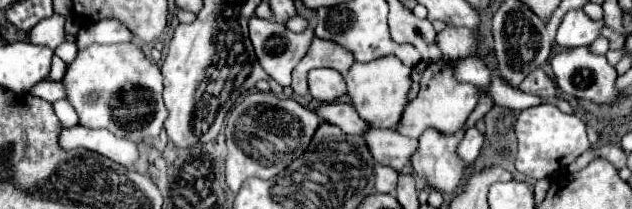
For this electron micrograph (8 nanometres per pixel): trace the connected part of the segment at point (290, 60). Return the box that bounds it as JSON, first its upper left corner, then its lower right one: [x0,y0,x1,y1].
[249,17,313,87]

